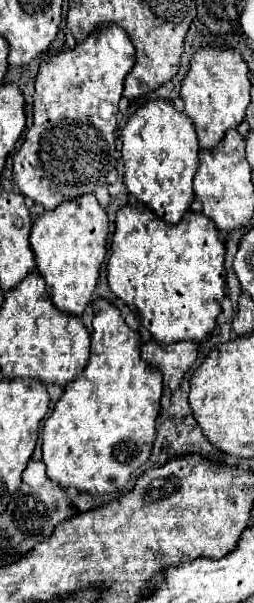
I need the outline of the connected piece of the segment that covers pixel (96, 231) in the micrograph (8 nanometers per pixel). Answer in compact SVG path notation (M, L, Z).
M93 194L61 202L55 210L43 212L35 218L29 242L35 252L37 270L43 274L49 296L59 310L81 316L87 308L99 278L101 262L107 254L107 232L107 214Z

